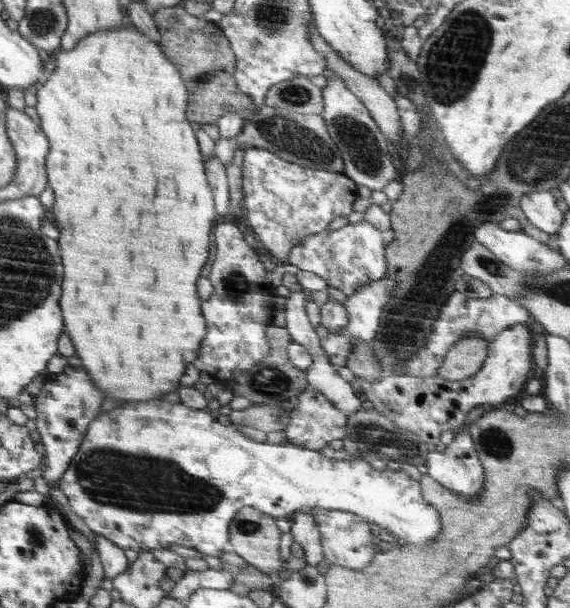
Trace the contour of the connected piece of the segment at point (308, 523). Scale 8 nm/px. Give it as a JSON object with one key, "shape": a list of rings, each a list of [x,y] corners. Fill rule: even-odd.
{"shape":[[[310,510],[297,511],[291,516],[290,533],[294,542],[303,547],[305,562],[317,566],[323,560],[323,549],[320,541],[318,522]]]}

